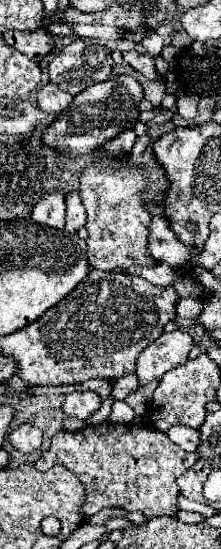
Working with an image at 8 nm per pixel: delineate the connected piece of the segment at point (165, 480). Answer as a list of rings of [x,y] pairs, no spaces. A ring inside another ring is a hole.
[[[104,422],[98,428],[88,428],[88,432],[86,426],[78,432],[60,430],[54,434],[50,448],[34,462],[34,468],[46,472],[52,466],[64,466],[74,472],[86,490],[84,504],[80,506],[82,520],[98,514],[102,508],[140,510],[146,520],[152,520],[156,516],[174,516],[180,510],[176,480],[198,458],[196,452],[182,450],[164,432],[154,428],[146,432],[130,424]]]

